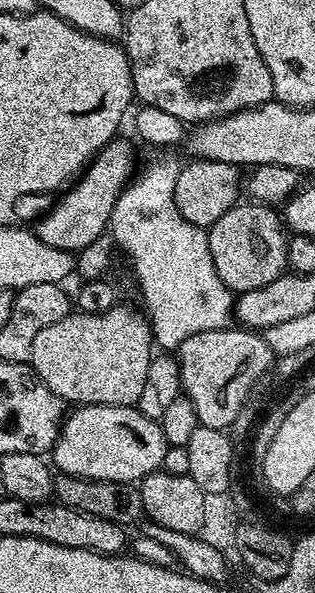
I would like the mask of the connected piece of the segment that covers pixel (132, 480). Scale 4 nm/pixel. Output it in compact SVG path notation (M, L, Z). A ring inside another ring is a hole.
M86 404L67 413L60 426L60 437L52 446L50 460L65 476L135 485L163 465L169 447L163 427L143 416L139 407Z

